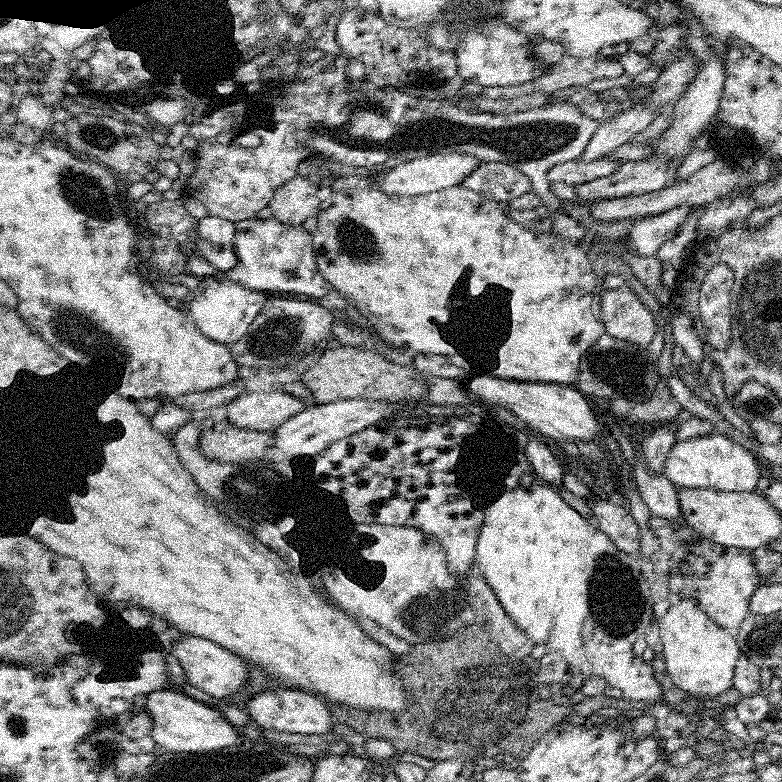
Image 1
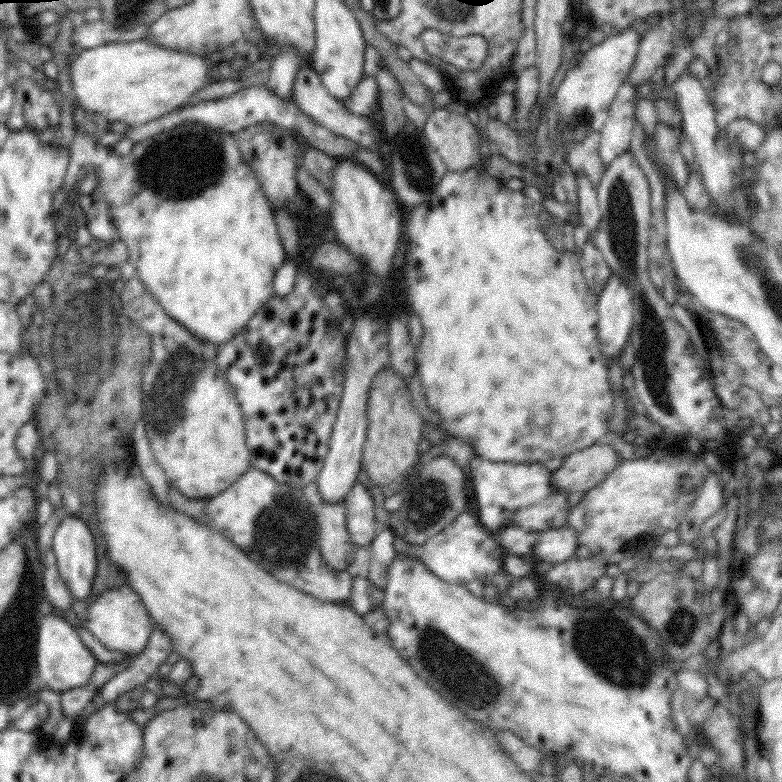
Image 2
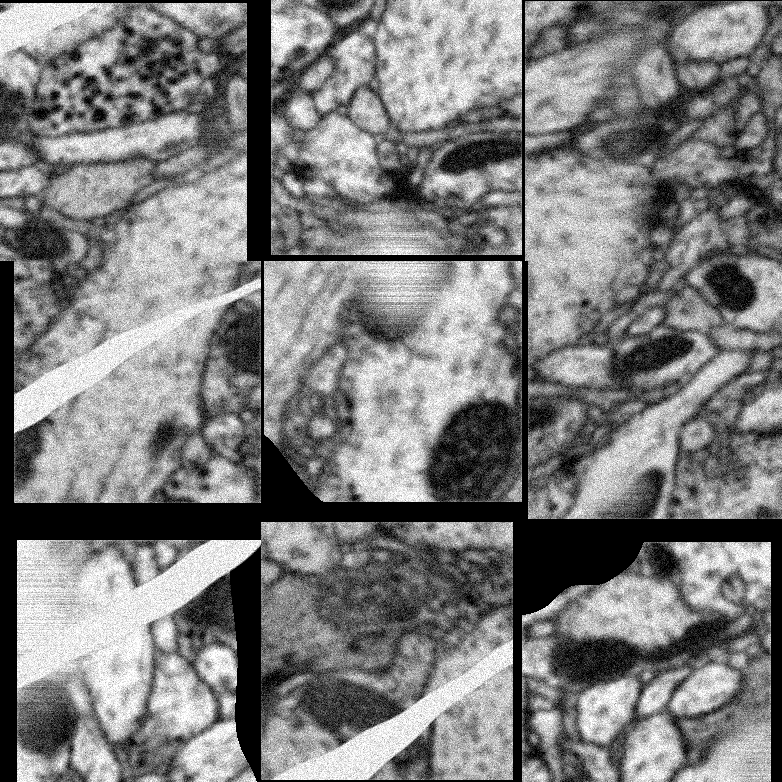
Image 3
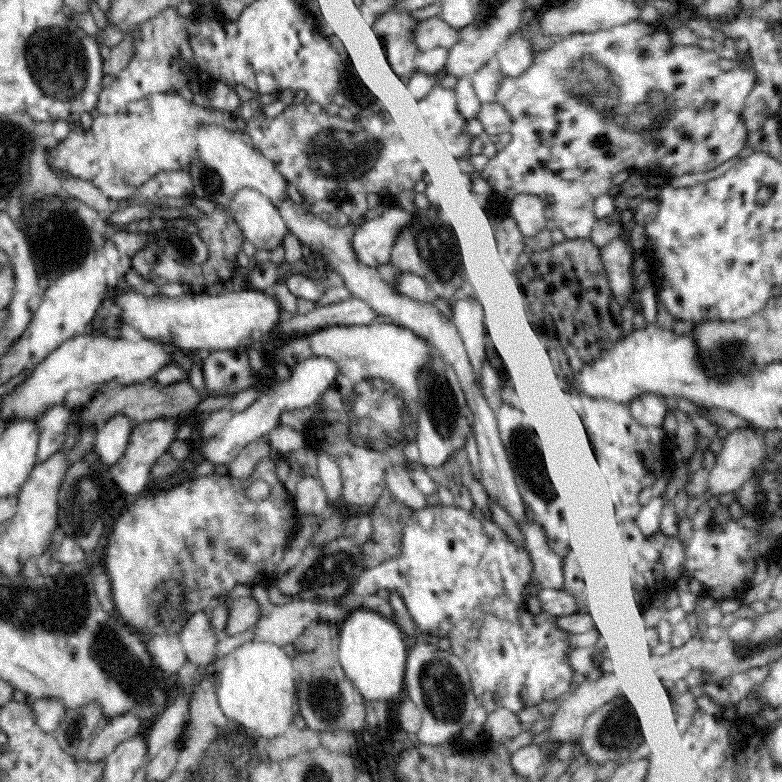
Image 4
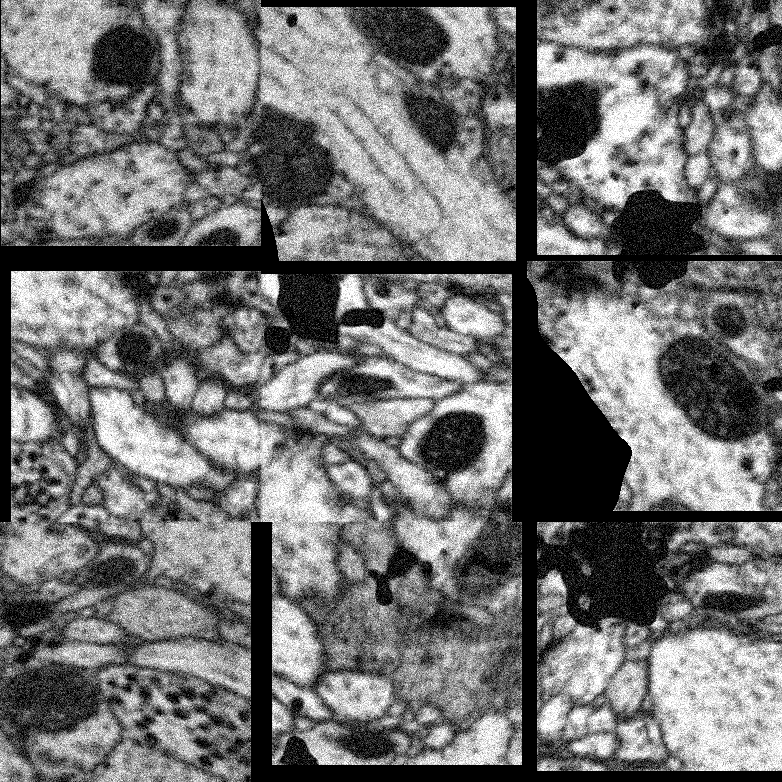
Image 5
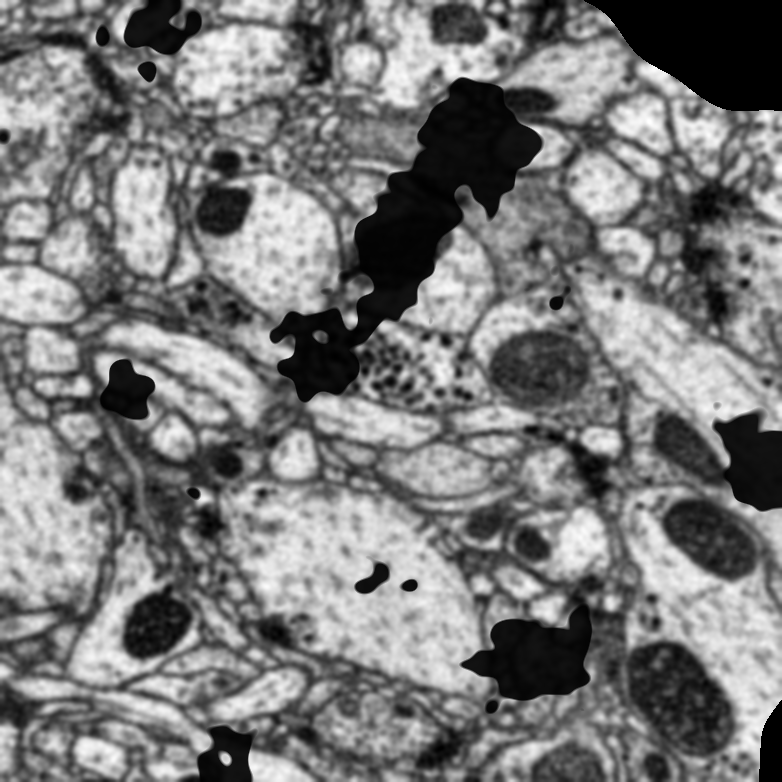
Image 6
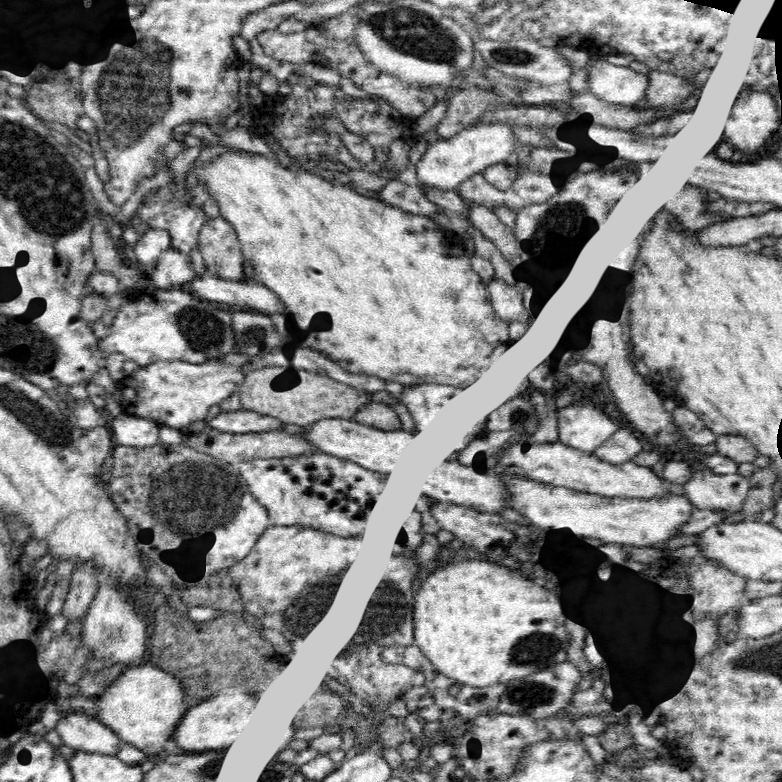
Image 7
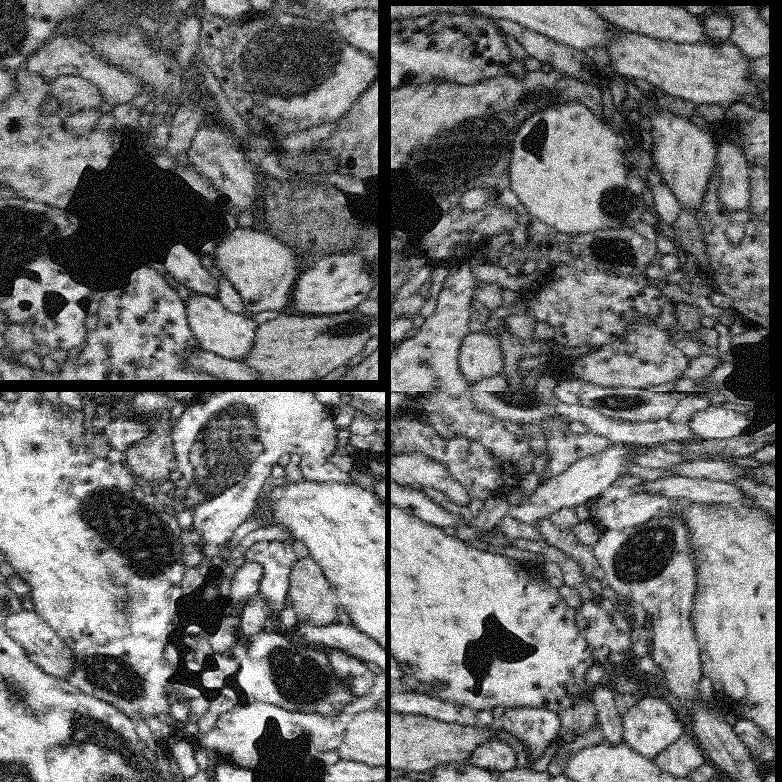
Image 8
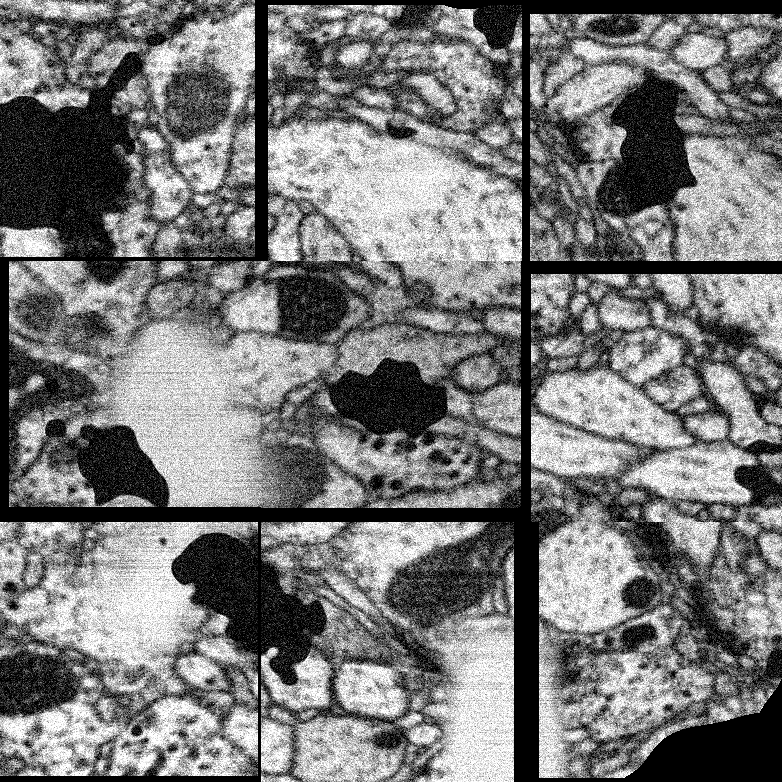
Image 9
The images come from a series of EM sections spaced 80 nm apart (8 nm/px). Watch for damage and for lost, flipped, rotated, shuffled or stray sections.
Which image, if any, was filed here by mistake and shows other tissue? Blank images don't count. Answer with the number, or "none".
4

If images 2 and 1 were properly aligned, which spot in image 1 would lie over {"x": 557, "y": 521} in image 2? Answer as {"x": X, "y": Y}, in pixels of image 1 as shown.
{"x": 243, "y": 229}

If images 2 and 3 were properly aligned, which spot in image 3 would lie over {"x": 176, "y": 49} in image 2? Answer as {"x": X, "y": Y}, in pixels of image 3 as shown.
{"x": 144, "y": 676}

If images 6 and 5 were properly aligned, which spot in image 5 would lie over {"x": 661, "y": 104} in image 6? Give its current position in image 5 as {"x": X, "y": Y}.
{"x": 773, "y": 173}

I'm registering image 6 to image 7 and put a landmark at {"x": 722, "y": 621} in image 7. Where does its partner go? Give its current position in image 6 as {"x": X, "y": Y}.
{"x": 56, "y": 224}

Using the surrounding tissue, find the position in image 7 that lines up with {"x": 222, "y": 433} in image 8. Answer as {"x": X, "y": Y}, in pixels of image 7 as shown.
{"x": 130, "y": 78}

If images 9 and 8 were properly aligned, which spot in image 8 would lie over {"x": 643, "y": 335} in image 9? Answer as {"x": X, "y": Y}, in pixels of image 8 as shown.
{"x": 650, "y": 700}

